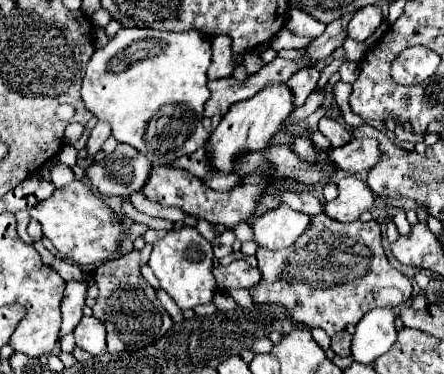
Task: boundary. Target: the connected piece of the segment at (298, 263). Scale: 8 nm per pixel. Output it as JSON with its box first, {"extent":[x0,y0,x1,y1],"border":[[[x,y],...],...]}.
{"extent":[251,215,411,337],"border":[[[315,215],[309,231],[289,249],[257,251],[261,283],[251,289],[257,305],[283,307],[293,323],[321,327],[333,337],[337,331],[355,325],[375,307],[399,307],[411,293],[411,279],[395,269],[381,245],[379,221],[341,223],[327,215]]]}

